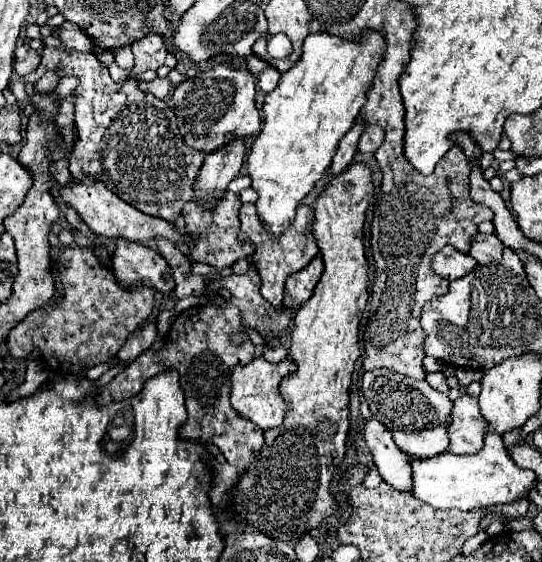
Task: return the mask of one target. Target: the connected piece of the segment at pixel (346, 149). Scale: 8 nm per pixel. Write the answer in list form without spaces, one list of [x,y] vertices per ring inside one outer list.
[[[355,121],[353,127],[345,133],[345,137],[341,139],[341,145],[333,157],[333,165],[331,165],[331,175],[339,175],[351,161],[353,161],[353,155],[357,151],[357,141],[363,133],[363,129],[367,127],[365,121]]]

